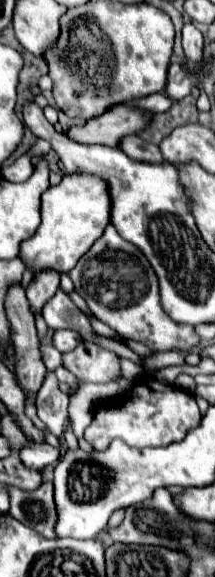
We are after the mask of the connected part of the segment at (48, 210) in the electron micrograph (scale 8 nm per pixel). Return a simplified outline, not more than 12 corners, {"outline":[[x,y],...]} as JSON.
{"outline":[[96,175],[42,194],[42,223],[20,243],[34,275],[68,273],[108,225]]}

